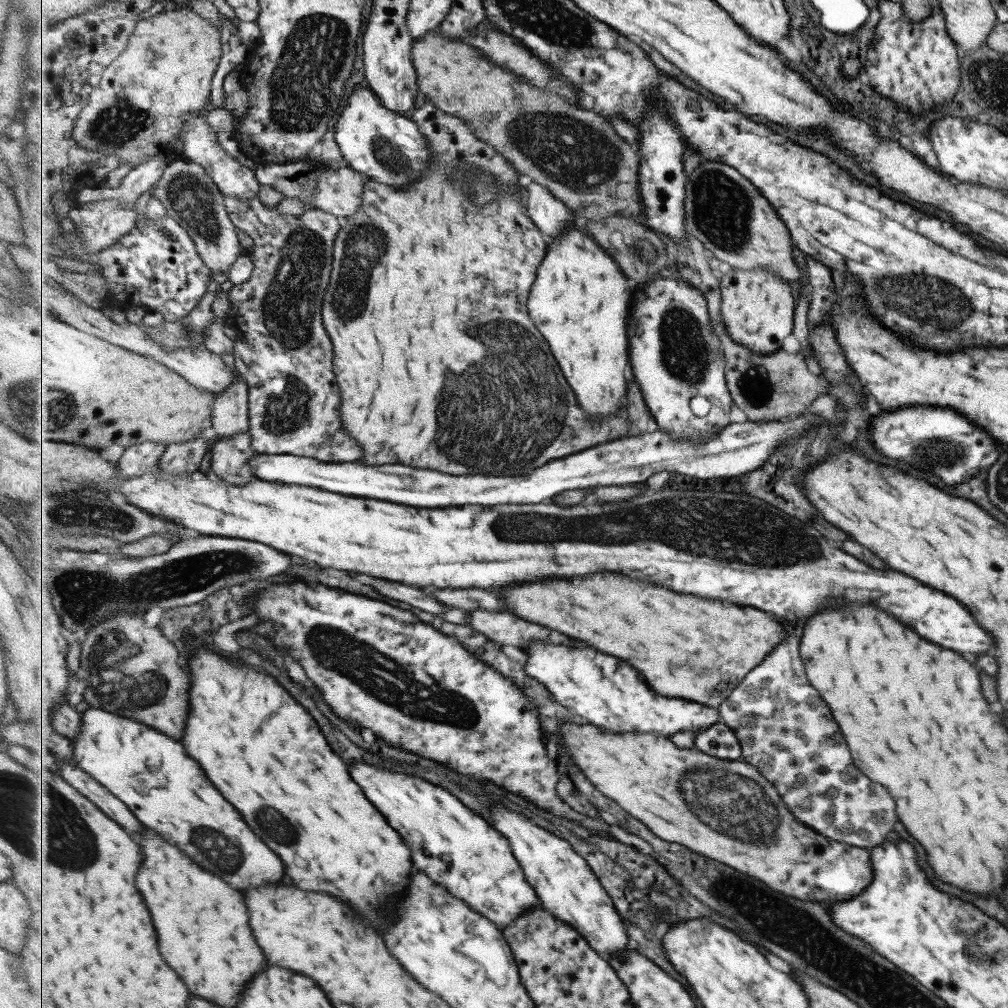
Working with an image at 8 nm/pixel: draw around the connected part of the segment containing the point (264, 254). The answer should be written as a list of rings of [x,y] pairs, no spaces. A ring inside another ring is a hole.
[[[226,197],[225,208],[235,223],[237,228],[245,230],[247,234],[253,236],[255,247],[249,252],[249,257],[253,262],[253,272],[251,278],[243,284],[233,286],[230,290],[231,310],[229,319],[226,321],[228,328],[233,334],[235,341],[233,360],[236,372],[241,373],[245,377],[245,381],[249,383],[249,406],[250,406],[250,429],[249,433],[253,435],[253,448],[262,454],[292,454],[300,457],[313,457],[323,462],[357,462],[363,458],[365,449],[363,445],[349,435],[343,429],[343,419],[341,419],[343,406],[343,395],[341,395],[341,387],[337,383],[337,373],[334,368],[334,344],[333,339],[329,336],[329,332],[325,328],[323,322],[323,307],[325,302],[325,294],[329,288],[330,279],[333,271],[334,248],[335,241],[339,236],[339,231],[343,225],[343,220],[338,216],[327,214],[321,209],[304,211],[303,215],[292,215],[280,212],[277,206],[269,210],[258,197],[251,200],[240,200],[239,197]]]

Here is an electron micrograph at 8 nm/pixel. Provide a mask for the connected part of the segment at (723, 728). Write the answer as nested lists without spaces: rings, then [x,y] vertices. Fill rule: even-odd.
[[[724,722],[701,730],[694,748],[722,760],[742,760],[742,745],[739,744],[738,736]]]

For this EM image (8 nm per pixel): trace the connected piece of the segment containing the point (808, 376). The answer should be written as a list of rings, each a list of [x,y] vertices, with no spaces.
[[[689,233],[689,240],[687,240],[687,244],[684,244],[684,246],[691,250],[690,259],[701,279],[701,282],[696,288],[703,293],[705,300],[707,300],[709,316],[711,316],[711,320],[715,322],[716,332],[722,341],[723,352],[725,352],[727,360],[726,380],[734,403],[745,413],[747,420],[753,422],[769,422],[769,420],[781,420],[781,418],[797,418],[817,396],[827,392],[827,385],[829,384],[827,384],[825,376],[812,369],[810,364],[806,362],[802,353],[796,352],[792,354],[784,350],[775,351],[769,354],[753,353],[750,352],[747,347],[743,347],[741,343],[735,342],[735,339],[727,332],[725,321],[723,321],[723,315],[721,315],[721,302],[723,302],[723,297],[721,296],[720,281],[711,274],[708,262],[705,260],[703,253],[705,249],[704,245],[695,236]]]

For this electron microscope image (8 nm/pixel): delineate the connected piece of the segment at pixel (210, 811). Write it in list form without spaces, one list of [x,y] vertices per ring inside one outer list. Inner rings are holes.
[[[89,706],[82,712],[81,733],[72,740],[74,758],[85,772],[106,786],[149,828],[167,832],[179,848],[203,860],[217,876],[227,876],[239,890],[255,884],[279,882],[285,866],[243,820],[241,812],[223,798],[205,770],[189,758],[183,744],[143,721]],[[145,774],[153,774],[153,786],[145,794]]]

